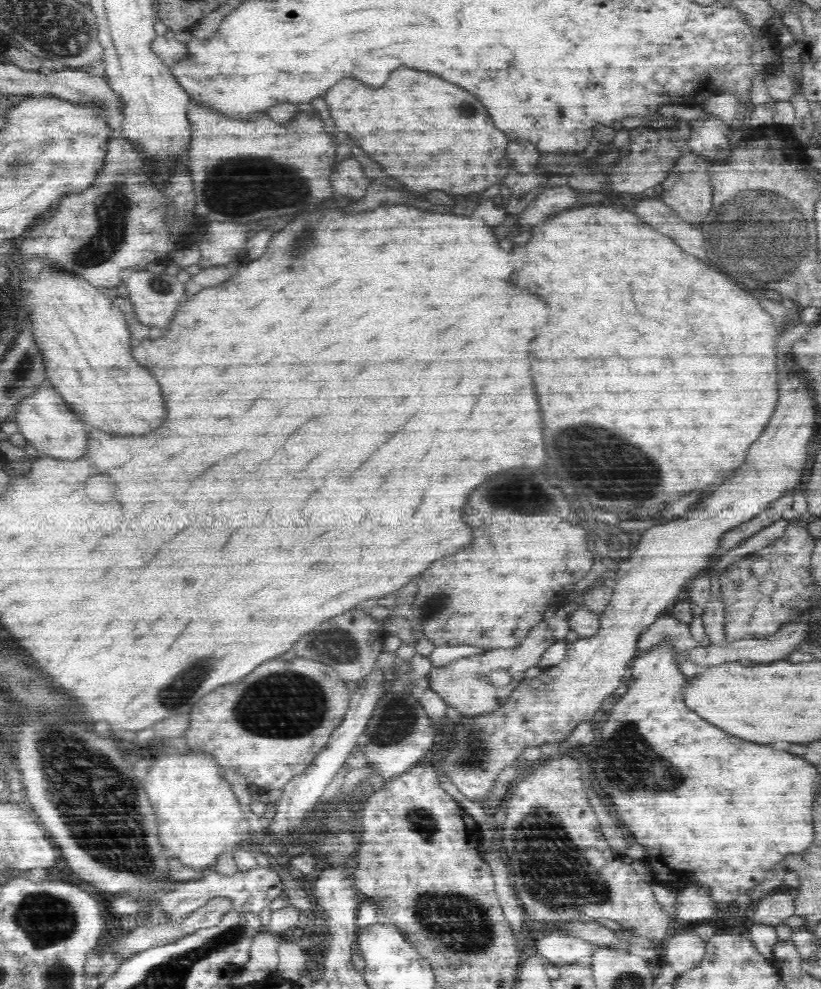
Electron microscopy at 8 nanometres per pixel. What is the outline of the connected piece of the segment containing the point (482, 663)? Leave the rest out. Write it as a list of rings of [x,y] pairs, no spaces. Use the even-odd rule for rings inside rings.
[[[542,620],[538,624],[534,624],[530,628],[530,632],[523,638],[522,644],[512,648],[490,648],[478,654],[468,654],[468,656],[460,656],[454,658],[442,666],[432,666],[427,674],[429,688],[437,692],[443,701],[461,712],[468,714],[480,714],[486,710],[496,708],[498,704],[502,704],[508,694],[513,690],[514,686],[524,679],[525,671],[538,664],[542,653],[555,642],[552,636],[552,630],[548,628],[548,624]],[[494,670],[506,670],[510,674],[510,683],[506,686],[493,686],[490,681],[490,674]]]

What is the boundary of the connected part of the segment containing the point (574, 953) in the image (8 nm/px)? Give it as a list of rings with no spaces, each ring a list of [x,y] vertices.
[[[556,930],[547,931],[535,944],[537,956],[552,964],[574,964],[578,960],[584,962],[584,958],[592,952],[586,941],[558,933]]]

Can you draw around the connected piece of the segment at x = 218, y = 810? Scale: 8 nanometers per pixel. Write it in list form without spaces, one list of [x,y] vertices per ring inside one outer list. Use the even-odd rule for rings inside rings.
[[[168,752],[154,762],[142,784],[158,822],[162,846],[170,856],[176,856],[180,864],[202,873],[214,867],[222,850],[247,845],[250,835],[249,823],[218,770],[210,756],[192,752],[178,756]]]

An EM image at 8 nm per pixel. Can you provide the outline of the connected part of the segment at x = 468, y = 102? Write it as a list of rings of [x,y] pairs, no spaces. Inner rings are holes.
[[[398,66],[390,74],[386,84],[380,88],[362,86],[360,82],[346,78],[346,82],[338,82],[338,86],[330,86],[330,90],[326,90],[324,102],[328,106],[330,116],[336,122],[334,125],[342,132],[350,134],[350,138],[358,142],[358,146],[362,146],[368,158],[378,162],[392,178],[396,178],[406,190],[410,190],[410,194],[420,196],[432,190],[442,190],[446,194],[464,194],[465,197],[474,192],[484,191],[493,184],[500,184],[507,174],[506,170],[509,170],[508,162],[504,158],[508,138],[502,130],[494,126],[494,120],[490,118],[482,102],[468,90],[460,88],[454,82],[442,80],[436,74],[420,72],[408,66]],[[434,174],[476,174],[476,176],[434,176]]]

